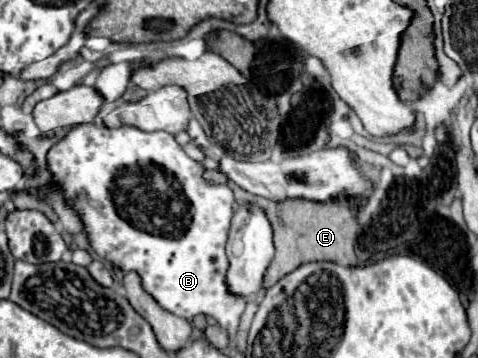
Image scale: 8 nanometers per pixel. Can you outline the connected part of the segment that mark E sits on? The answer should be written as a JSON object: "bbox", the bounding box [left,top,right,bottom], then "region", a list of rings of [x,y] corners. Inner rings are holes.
{"bbox":[228,184,358,288],"region":[[[236,184],[228,186],[234,190],[236,202],[246,204],[246,202],[256,202],[258,206],[264,208],[268,220],[272,222],[274,228],[274,246],[276,246],[276,256],[272,258],[272,264],[268,266],[264,274],[264,288],[272,288],[282,276],[290,274],[302,264],[308,262],[318,262],[318,260],[328,260],[336,262],[342,266],[356,266],[358,258],[354,254],[354,240],[356,240],[356,228],[358,220],[346,204],[310,204],[306,200],[286,200],[286,204],[274,204],[270,200],[262,200],[260,196],[250,196],[250,192],[238,188]]]}

